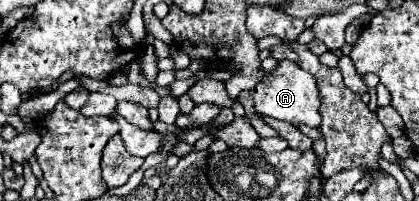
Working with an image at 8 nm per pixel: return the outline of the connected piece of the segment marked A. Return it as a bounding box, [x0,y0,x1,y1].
[251,59,321,127]

